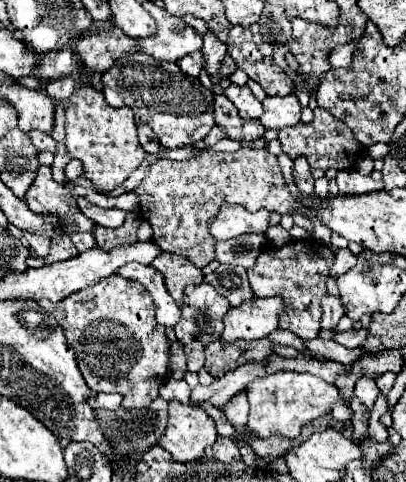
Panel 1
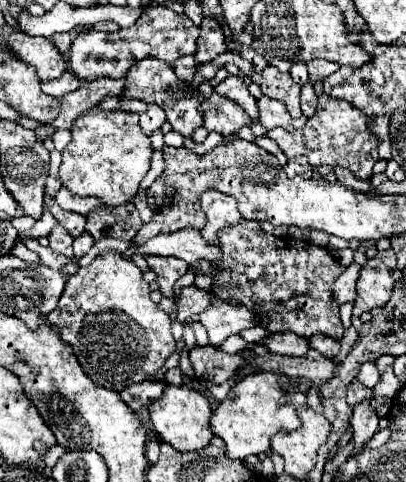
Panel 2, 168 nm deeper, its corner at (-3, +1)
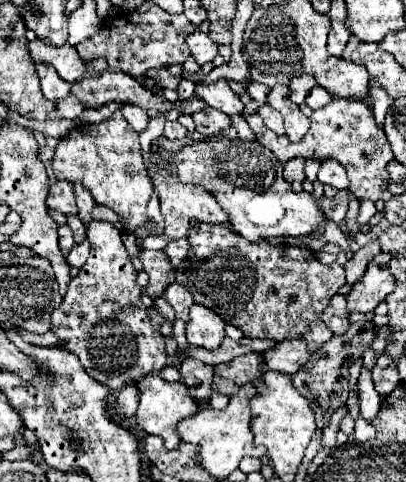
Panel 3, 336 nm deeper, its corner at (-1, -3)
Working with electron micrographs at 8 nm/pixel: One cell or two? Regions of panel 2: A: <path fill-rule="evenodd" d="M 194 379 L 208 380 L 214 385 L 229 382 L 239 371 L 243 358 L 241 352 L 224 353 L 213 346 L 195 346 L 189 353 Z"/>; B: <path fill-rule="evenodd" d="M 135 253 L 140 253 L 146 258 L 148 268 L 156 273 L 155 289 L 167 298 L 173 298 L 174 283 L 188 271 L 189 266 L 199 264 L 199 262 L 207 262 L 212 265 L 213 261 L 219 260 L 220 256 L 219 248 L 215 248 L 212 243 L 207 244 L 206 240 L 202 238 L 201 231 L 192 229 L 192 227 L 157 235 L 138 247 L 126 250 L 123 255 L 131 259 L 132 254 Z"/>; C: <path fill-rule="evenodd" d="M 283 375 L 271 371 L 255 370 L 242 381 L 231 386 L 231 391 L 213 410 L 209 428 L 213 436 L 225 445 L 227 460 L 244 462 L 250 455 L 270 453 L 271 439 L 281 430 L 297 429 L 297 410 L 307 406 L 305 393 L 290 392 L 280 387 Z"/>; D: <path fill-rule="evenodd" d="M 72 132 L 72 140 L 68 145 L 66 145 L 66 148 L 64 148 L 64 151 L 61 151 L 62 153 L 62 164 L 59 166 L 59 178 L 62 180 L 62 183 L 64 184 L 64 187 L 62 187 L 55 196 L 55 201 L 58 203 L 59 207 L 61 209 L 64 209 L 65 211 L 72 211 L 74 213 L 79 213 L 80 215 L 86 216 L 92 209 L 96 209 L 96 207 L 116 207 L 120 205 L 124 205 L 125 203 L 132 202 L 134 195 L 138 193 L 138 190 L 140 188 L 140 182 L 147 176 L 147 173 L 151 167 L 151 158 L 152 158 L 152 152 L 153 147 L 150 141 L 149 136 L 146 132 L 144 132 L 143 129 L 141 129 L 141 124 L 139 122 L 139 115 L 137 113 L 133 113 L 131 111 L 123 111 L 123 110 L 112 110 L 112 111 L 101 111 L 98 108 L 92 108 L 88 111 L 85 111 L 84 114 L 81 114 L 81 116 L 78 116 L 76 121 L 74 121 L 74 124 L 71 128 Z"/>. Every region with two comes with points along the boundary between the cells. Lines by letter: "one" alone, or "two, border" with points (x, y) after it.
A: one
B: two, border (144, 257), (149, 254), (177, 256), (189, 265)
C: one
D: two, border (64, 187), (80, 195), (93, 196), (103, 205)

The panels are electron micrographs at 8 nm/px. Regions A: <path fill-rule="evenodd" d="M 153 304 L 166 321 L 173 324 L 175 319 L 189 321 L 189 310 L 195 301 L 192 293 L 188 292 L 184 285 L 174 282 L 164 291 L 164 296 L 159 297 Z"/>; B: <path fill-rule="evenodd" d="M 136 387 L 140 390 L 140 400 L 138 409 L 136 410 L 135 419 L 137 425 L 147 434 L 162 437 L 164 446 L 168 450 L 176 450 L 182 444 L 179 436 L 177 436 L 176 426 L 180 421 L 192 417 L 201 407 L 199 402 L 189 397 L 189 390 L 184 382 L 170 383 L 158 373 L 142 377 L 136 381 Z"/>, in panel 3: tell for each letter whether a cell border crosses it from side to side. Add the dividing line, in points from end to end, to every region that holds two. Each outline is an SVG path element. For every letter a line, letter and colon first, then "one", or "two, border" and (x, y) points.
A: two, border (162, 299), (172, 308), (177, 318)
B: one

